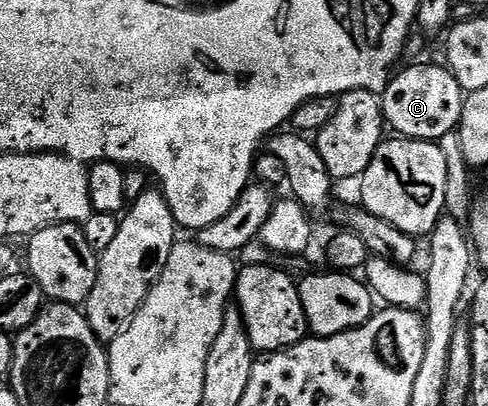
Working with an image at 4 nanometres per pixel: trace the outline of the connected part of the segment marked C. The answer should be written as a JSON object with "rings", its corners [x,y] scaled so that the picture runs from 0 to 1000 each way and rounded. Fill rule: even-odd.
{"rings":[[[842,158],[834,170],[811,175],[803,185],[793,214],[781,229],[781,254],[785,261],[785,293],[791,313],[801,315],[803,328],[836,345],[881,345],[898,350],[912,333],[939,318],[949,278],[949,251],[953,229],[949,217],[936,202],[936,192],[924,177],[924,170],[900,158]]]}

